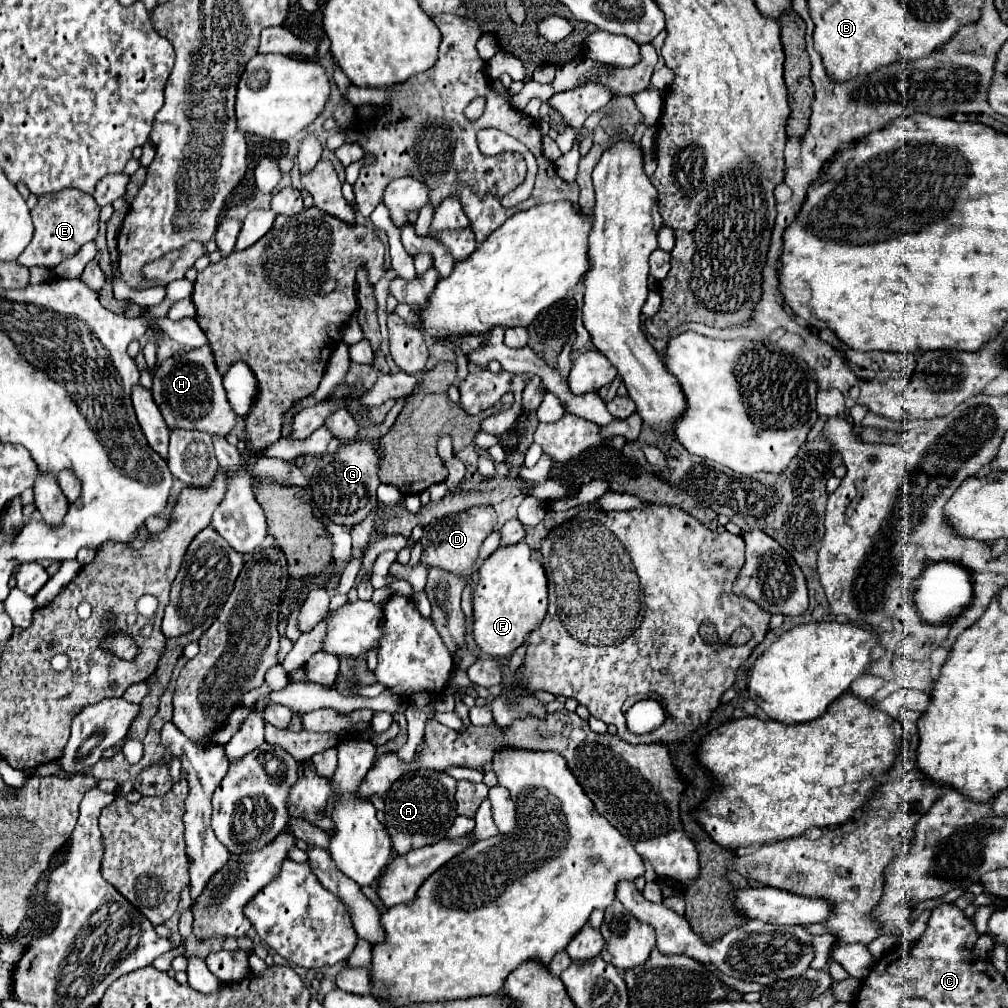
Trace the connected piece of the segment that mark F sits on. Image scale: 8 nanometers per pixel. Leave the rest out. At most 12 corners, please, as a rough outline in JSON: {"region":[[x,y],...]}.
{"region":[[525,544],[479,568],[473,638],[511,656],[547,612],[547,576]]}

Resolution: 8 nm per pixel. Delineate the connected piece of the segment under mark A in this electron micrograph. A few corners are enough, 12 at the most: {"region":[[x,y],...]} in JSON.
{"region":[[411,770],[385,794],[397,854],[445,838],[455,778]]}

